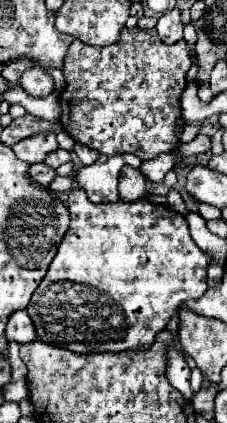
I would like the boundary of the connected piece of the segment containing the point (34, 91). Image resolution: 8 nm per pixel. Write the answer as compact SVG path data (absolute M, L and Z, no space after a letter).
M30 67L20 79L22 89L32 97L46 97L54 91L54 79L42 67Z

